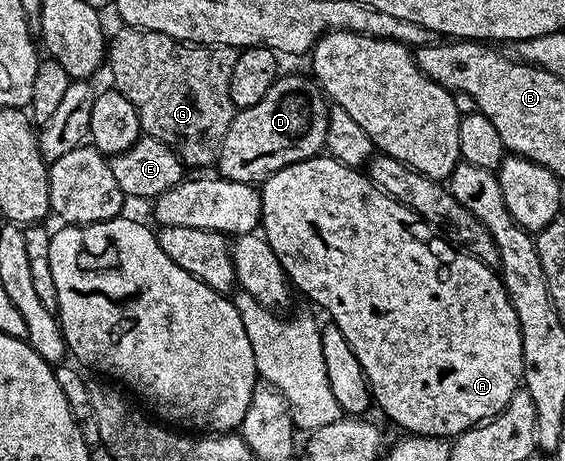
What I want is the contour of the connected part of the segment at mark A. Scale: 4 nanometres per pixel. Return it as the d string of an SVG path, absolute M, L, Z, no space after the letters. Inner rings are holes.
M330 157L302 159L299 163L273 173L262 183L261 194L263 196L261 233L269 241L273 253L277 253L277 261L281 261L292 288L296 292L304 291L321 310L327 311L328 317L331 318L328 320L337 329L341 329L345 341L349 341L365 373L367 386L371 388L371 398L376 408L380 407L397 426L404 427L407 430L404 432L446 440L462 435L471 427L486 423L507 408L508 401L521 387L523 350L517 313L509 301L507 291L503 288L502 278L492 268L484 265L474 255L468 255L466 251L452 245L417 213L413 213L397 200L390 199L385 192L371 184L371 180L362 170L347 167Z

